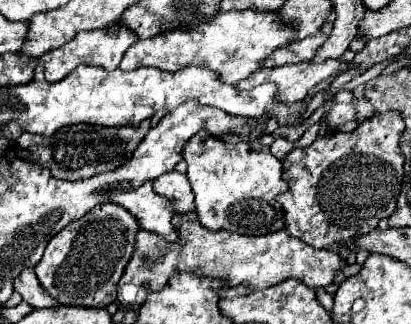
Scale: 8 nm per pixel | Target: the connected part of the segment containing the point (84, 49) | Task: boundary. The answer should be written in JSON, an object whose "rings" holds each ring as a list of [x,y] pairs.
{"rings":[[[111,26],[103,30],[79,32],[77,36],[77,50],[71,56],[71,68],[79,64],[101,66],[107,71],[119,68],[119,62],[127,48],[135,44],[139,38],[127,26]]]}

